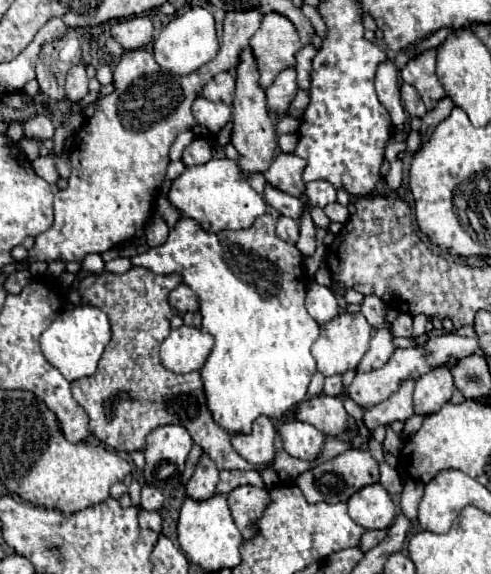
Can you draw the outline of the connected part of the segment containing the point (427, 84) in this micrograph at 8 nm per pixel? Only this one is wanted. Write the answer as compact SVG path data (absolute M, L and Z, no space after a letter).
M429 49L411 59L401 69L401 79L419 91L427 109L435 107L435 103L445 97L445 89L435 75L435 49Z

